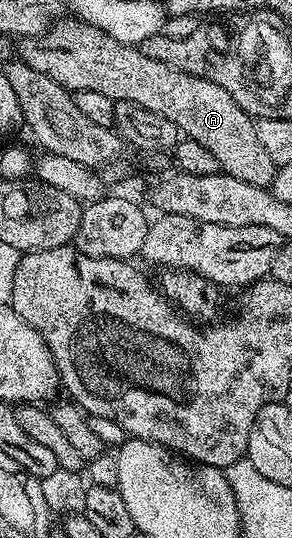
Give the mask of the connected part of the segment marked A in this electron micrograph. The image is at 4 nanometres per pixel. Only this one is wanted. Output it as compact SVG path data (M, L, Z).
M63 18L57 24L50 25L38 36L25 37L17 45L16 52L25 64L32 66L32 70L40 70L40 74L52 78L52 82L56 82L71 94L80 90L96 90L99 94L107 96L109 100L115 102L127 100L144 110L152 110L152 114L160 114L168 118L168 122L176 125L183 137L200 142L204 150L216 154L219 169L226 175L240 178L240 182L252 182L252 186L261 188L266 188L273 183L276 165L264 150L264 145L256 134L255 117L248 115L240 106L236 106L232 94L228 94L224 86L216 86L216 82L208 82L199 76L176 70L162 61L156 61L155 58L148 58L141 53L138 46L116 42L96 26L75 18Z

